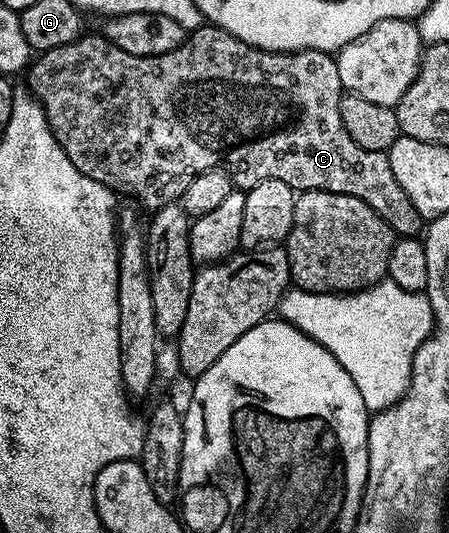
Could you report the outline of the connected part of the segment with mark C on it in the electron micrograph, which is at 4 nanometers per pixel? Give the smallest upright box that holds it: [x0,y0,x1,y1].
[26,24,425,238]

